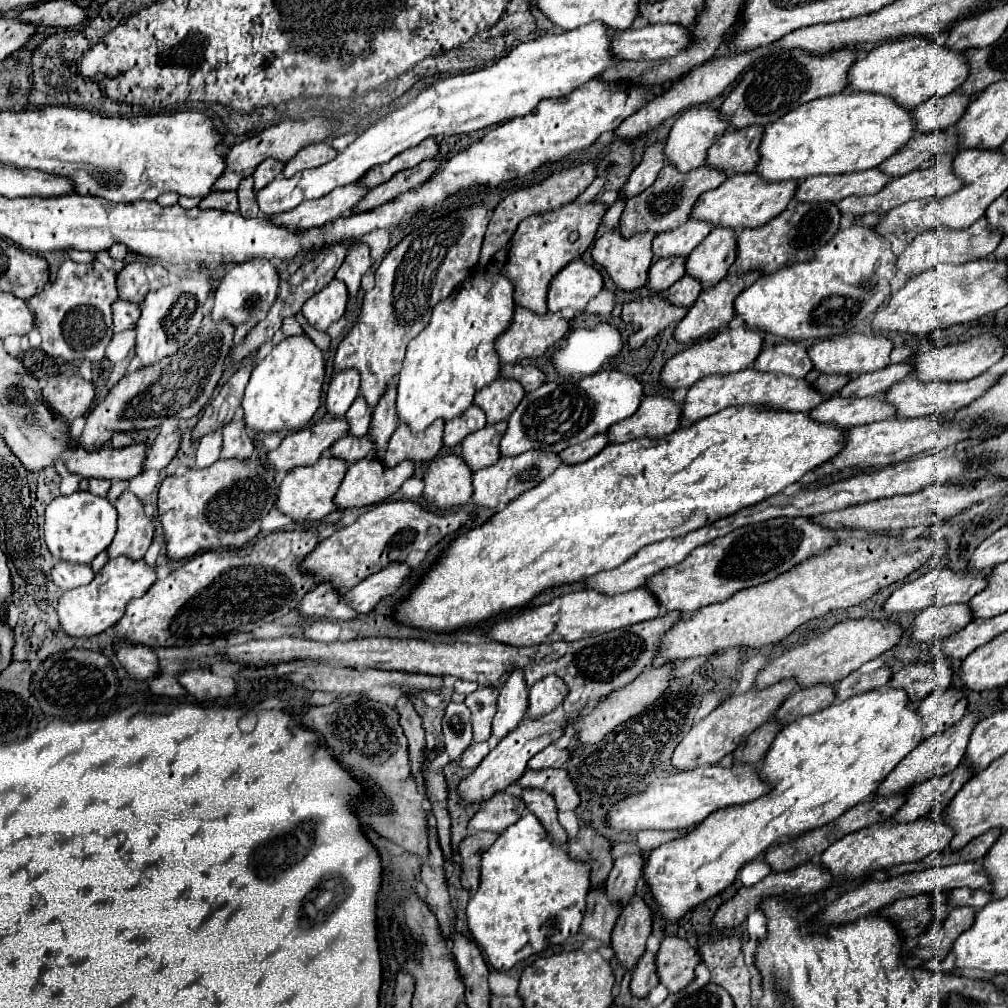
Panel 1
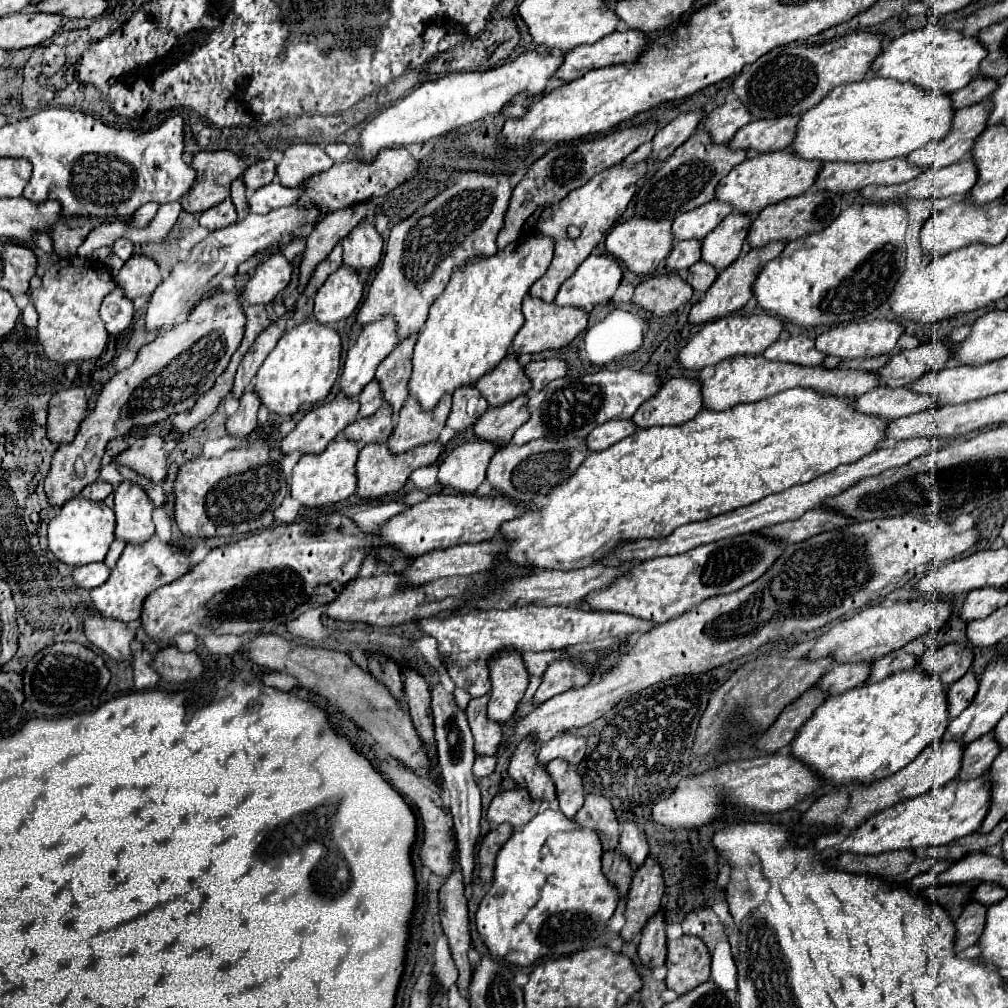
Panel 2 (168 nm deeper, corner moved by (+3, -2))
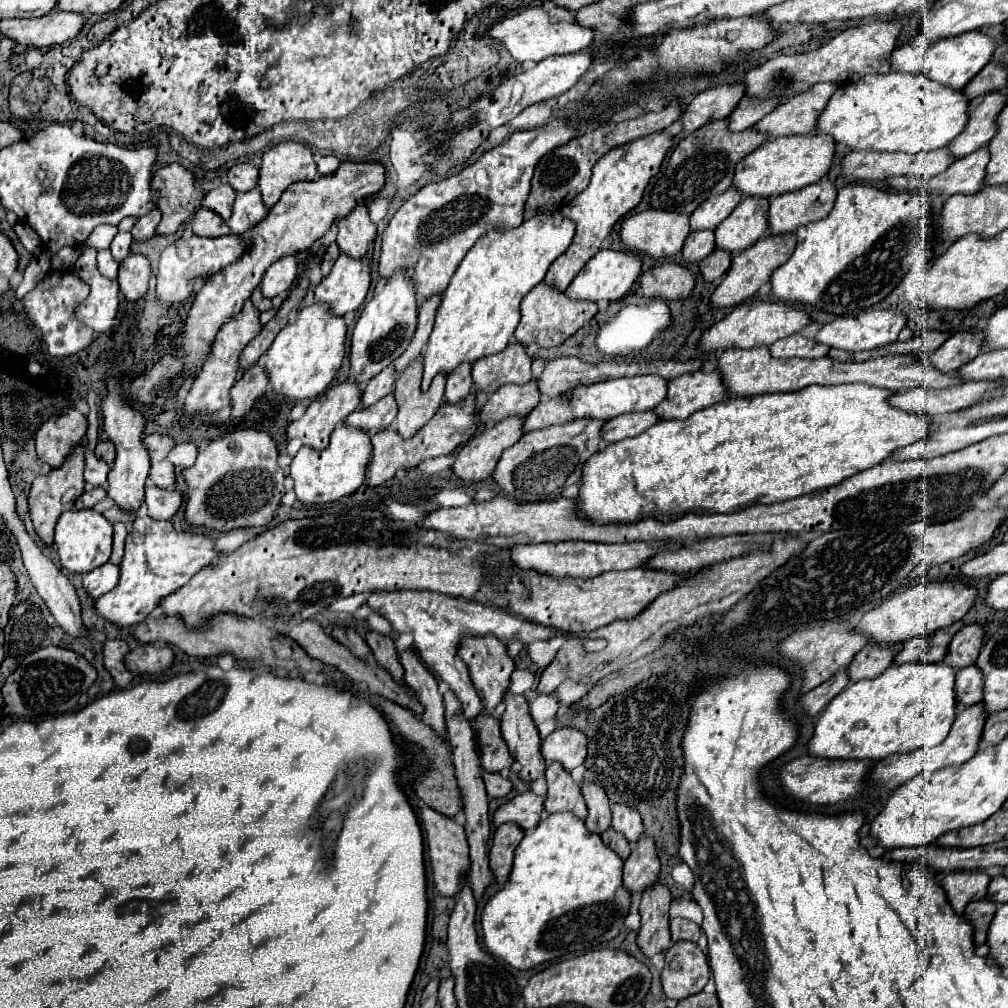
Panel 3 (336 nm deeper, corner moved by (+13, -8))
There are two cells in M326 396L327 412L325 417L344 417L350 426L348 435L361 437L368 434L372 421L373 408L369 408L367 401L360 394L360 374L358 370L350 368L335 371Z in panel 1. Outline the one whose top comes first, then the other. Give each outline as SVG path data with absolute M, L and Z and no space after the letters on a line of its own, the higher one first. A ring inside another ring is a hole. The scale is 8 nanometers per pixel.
M355 368L335 371L327 390L325 417L344 417L358 395L360 395L359 371Z
M361 394L355 398L355 402L344 415L344 419L349 422L349 434L354 437L361 437L368 434L372 421L373 408L369 408L367 401Z

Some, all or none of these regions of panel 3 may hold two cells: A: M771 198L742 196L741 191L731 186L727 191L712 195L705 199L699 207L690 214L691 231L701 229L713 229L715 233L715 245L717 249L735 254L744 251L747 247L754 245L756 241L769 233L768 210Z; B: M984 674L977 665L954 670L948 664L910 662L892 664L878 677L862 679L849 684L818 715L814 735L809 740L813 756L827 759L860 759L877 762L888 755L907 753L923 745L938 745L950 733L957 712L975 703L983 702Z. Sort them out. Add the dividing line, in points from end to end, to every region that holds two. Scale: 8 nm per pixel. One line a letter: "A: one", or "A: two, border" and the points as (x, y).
A: two, border (743, 196), (729, 213), (713, 230)
B: two, border (957, 670), (954, 675), (954, 692), (956, 708), (958, 710)

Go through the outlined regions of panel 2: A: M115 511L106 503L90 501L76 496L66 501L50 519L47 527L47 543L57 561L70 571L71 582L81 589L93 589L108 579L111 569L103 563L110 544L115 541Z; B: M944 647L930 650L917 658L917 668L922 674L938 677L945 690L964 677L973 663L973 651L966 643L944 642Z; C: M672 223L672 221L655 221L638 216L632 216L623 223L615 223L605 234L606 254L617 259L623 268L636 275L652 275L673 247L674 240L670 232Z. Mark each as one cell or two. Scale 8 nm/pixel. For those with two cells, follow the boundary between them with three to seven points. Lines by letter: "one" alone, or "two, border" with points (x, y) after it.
A: two, border (102, 562), (88, 562), (69, 569)
B: one
C: one

